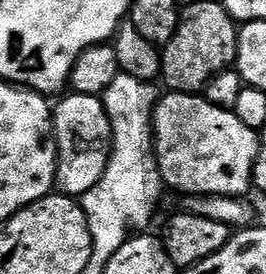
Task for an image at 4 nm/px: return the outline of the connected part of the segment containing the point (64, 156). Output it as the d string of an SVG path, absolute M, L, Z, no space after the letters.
M70 93L68 97L53 106L53 135L57 141L55 186L62 194L80 196L99 184L111 156L113 133L104 101L98 95Z

